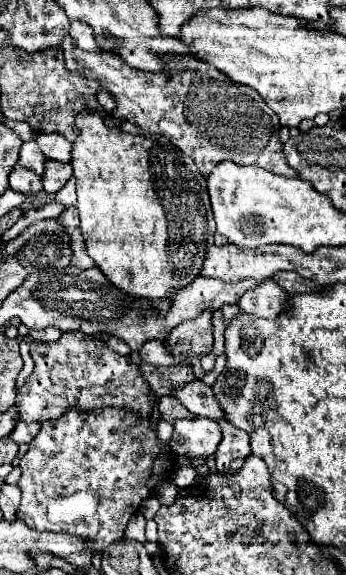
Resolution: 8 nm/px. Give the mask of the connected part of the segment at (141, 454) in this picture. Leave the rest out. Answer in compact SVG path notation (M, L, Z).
M66 411L56 421L42 423L40 433L28 443L28 453L20 461L22 477L18 487L22 489L22 501L16 509L16 517L36 531L70 533L92 543L92 549L100 553L110 543L122 539L126 523L138 511L140 503L156 493L156 487L170 481L174 469L174 455L170 457L168 445L160 445L156 429L148 419L136 423L128 411L92 411L90 415L78 415L78 411Z

